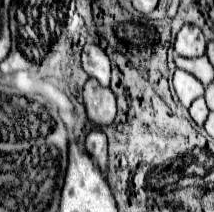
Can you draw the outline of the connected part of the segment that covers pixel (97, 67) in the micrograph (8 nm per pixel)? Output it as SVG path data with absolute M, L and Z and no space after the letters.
M86 43L84 45L82 67L90 77L98 79L98 83L102 87L110 85L110 59L106 57L106 53L96 43Z

